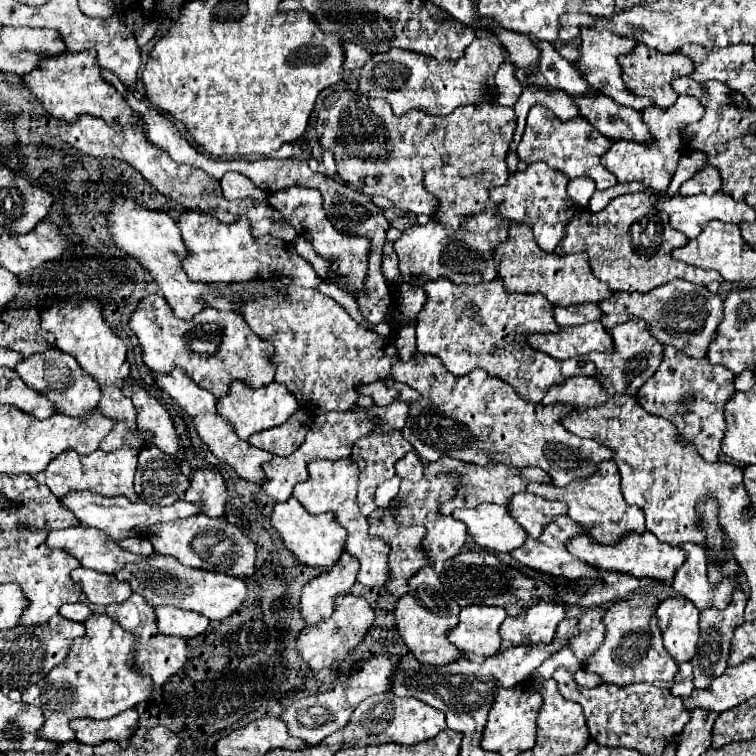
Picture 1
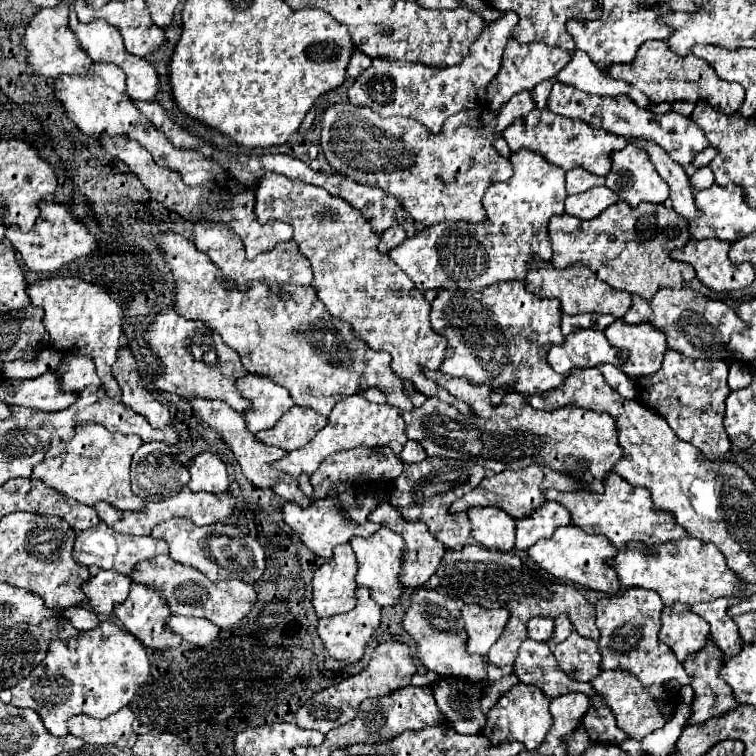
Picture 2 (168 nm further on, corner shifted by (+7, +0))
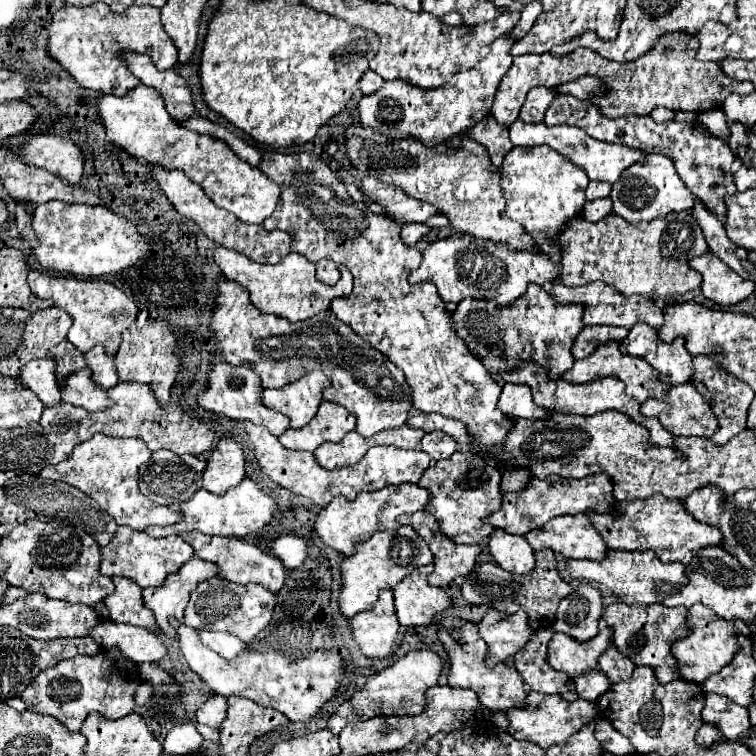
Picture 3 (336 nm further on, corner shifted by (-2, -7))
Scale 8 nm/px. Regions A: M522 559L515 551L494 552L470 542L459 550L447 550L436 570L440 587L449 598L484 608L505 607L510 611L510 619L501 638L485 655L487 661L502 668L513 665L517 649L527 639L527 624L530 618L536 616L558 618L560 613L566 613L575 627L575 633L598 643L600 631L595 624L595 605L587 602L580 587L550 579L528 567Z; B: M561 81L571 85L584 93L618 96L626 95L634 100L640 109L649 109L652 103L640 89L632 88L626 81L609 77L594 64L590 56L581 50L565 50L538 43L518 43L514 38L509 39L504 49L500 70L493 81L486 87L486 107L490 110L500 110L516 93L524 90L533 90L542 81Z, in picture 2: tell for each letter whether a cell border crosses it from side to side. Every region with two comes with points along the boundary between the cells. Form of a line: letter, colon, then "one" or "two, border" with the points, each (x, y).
A: one
B: two, border (574, 50), (570, 55), (570, 59), (555, 75), (554, 79)

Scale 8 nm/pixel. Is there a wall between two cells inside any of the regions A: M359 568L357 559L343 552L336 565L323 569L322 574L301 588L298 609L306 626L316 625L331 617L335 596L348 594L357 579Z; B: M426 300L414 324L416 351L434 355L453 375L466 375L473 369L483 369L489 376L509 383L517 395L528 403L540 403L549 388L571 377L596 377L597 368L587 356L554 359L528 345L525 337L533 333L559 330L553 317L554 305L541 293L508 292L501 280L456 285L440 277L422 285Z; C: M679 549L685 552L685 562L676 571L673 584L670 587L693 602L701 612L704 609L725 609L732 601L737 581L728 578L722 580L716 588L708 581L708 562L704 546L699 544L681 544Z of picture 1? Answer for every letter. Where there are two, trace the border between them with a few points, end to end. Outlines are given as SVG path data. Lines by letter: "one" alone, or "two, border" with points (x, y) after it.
A: one
B: one
C: one

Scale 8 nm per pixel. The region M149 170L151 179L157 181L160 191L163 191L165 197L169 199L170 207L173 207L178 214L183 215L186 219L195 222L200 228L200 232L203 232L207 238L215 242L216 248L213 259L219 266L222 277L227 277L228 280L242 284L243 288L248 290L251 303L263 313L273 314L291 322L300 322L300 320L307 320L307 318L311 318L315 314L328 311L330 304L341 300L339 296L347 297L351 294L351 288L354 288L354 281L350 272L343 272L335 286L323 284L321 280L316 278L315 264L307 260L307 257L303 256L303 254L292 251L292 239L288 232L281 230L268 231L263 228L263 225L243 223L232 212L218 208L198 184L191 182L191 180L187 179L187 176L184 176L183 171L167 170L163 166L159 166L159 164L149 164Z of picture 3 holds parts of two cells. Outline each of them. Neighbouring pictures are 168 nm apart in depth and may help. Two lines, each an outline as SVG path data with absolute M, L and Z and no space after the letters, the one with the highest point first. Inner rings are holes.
M149 164L151 179L157 181L160 191L169 199L170 207L186 219L197 224L200 232L215 242L216 247L223 246L235 250L257 263L278 264L280 260L292 252L291 235L281 230L268 231L263 225L243 223L232 212L218 208L203 189L187 179L183 171L167 170L159 164Z
M216 247L214 250L215 263L220 268L222 277L242 284L248 290L251 303L266 314L273 314L291 322L300 322L315 316L315 314L328 311L330 304L341 300L339 296L347 297L354 288L354 281L350 272L343 272L335 286L327 286L316 278L316 268L313 262L299 252L292 251L284 256L278 264L257 263L249 257L225 248Z

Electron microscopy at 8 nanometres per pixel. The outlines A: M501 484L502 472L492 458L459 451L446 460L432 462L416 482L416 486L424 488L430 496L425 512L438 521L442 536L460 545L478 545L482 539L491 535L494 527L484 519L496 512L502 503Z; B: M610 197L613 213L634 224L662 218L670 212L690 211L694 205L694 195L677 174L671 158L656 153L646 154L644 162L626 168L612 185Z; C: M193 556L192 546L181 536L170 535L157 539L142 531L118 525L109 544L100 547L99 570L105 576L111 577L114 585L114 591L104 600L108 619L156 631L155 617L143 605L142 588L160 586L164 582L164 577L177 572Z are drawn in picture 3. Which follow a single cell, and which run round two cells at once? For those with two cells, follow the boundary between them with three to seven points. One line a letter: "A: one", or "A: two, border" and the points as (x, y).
A: one
B: one
C: two, border (111, 577), (113, 575), (124, 576), (132, 579), (141, 588)

